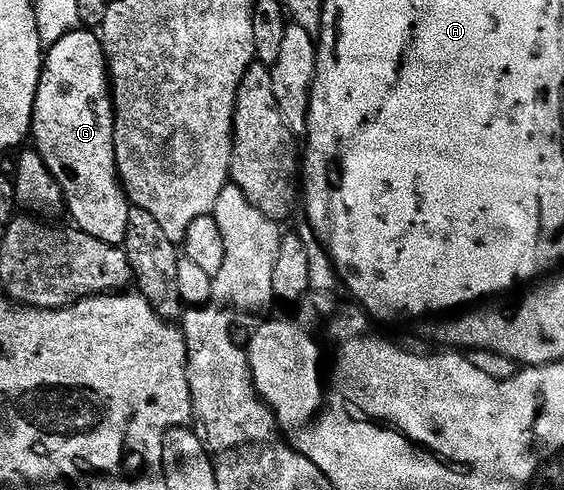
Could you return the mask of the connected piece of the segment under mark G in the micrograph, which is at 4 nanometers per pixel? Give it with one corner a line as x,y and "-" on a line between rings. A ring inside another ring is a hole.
77,27
70,30
58,43
47,46
44,69
34,103
31,140
46,167
58,179
67,216
72,216
75,228
94,235
111,245
123,246
128,226
130,202
124,186
120,183
120,172
116,170
114,151
114,119
116,110
112,107
108,61
104,57
103,43
91,29

